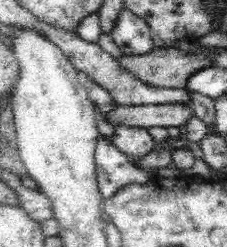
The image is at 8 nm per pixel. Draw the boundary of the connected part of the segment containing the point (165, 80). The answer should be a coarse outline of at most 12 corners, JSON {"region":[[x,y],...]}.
{"region":[[176,47],[114,59],[122,71],[158,88],[184,88],[210,67],[206,55]]}

